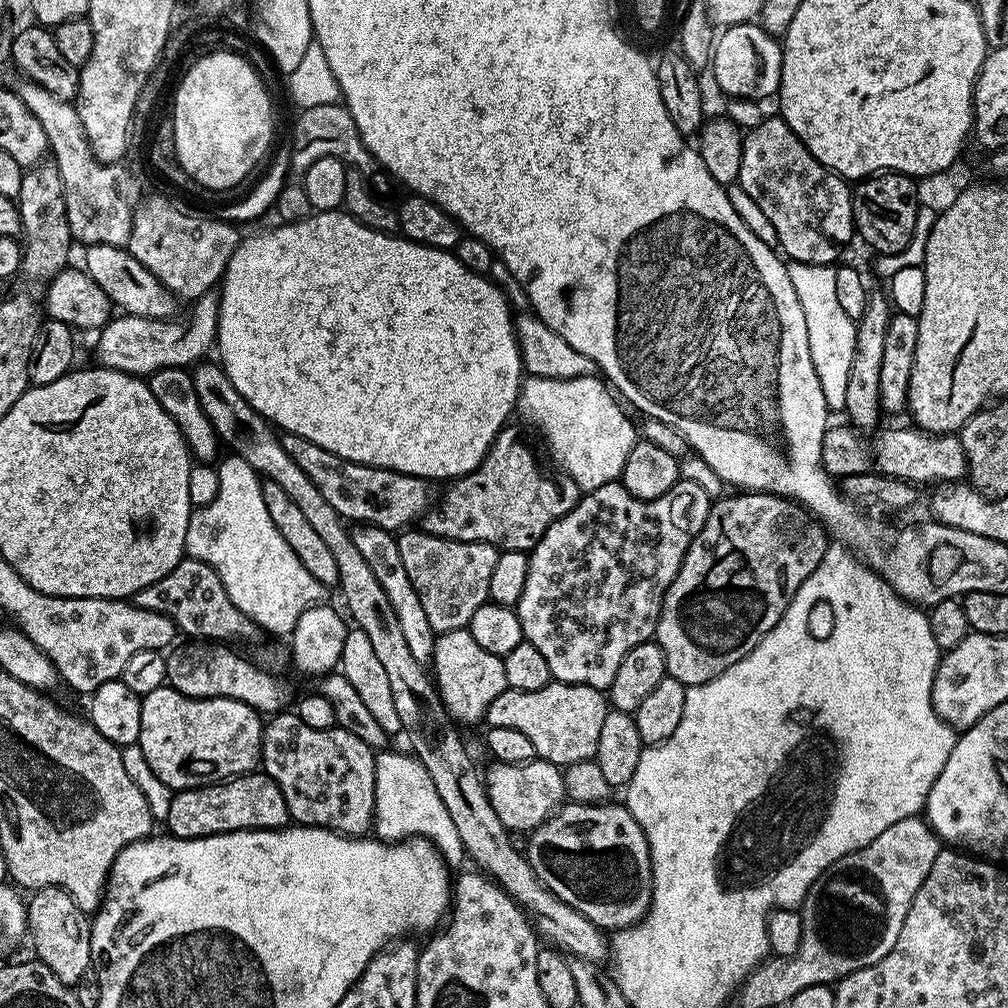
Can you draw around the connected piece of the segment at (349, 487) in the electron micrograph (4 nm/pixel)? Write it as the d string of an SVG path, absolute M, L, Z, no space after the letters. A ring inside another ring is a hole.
M284 432L280 436L282 450L294 458L298 470L302 470L318 486L322 498L345 521L357 525L372 525L384 528L390 533L407 529L424 517L432 509L438 496L438 488L425 476L411 476L405 472L395 472L389 468L375 468L358 462L350 462L330 450L322 450L318 442L310 442L310 438L302 438L293 432Z

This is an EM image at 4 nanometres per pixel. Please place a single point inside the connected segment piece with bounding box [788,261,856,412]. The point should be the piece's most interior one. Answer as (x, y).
(830, 333)

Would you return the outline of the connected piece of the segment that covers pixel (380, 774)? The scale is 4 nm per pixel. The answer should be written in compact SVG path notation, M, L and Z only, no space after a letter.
M393 750L376 752L374 766L374 832L385 842L399 842L413 838L431 840L444 856L444 863L449 866L460 864L466 860L466 853L462 846L462 838L458 838L458 830L454 821L438 798L438 790L430 774L426 774L426 766L416 759L415 755Z

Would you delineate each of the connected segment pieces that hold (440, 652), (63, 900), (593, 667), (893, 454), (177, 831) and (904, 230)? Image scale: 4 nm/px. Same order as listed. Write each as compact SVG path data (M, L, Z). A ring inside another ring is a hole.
M463 628L437 635L430 668L449 717L461 725L472 724L475 720L483 721L490 702L509 688L503 659L482 650L482 646L478 646L478 642L474 642L474 638Z
M42 888L33 891L31 896L27 901L28 931L26 936L29 941L32 939L32 948L36 951L33 952L35 959L41 960L46 966L50 966L50 970L54 970L54 974L58 974L58 982L76 986L92 966L92 947L90 946L92 926L89 913L83 912L78 906L78 902L74 902L71 894L62 888Z
M681 478L677 480L673 488L666 490L666 494L653 500L643 500L634 498L634 494L630 494L630 490L626 490L622 482L613 482L606 486L598 486L598 490L593 492L583 493L576 505L562 518L554 521L550 530L546 530L544 537L528 553L526 586L522 586L520 601L514 607L522 622L525 641L534 645L542 653L542 658L546 658L546 666L550 666L553 681L562 684L585 684L591 688L607 690L614 682L614 674L618 674L618 665L622 662L622 658L626 658L631 648L655 637L666 590L670 582L674 582L682 566L682 558L688 549L688 541L696 537L698 530L702 530L708 517L710 499L708 500L707 490L709 489L703 483Z
M844 424L838 425L837 428L836 425L830 426L822 438L822 462L824 468L834 478L862 474L875 468L881 476L906 480L913 486L921 486L920 484L939 486L945 482L960 482L965 479L968 459L962 450L959 435L933 434L915 426L888 428L876 440L876 464L872 464L871 446L860 437L863 435L855 427Z
M257 770L244 776L233 776L231 780L221 780L219 784L179 789L170 802L166 827L173 836L193 840L223 832L252 832L256 828L279 830L289 820L286 798L282 798L278 782Z
M881 172L867 177L852 188L852 223L860 236L881 256L905 251L915 234L922 199L916 193L917 181L903 172Z

